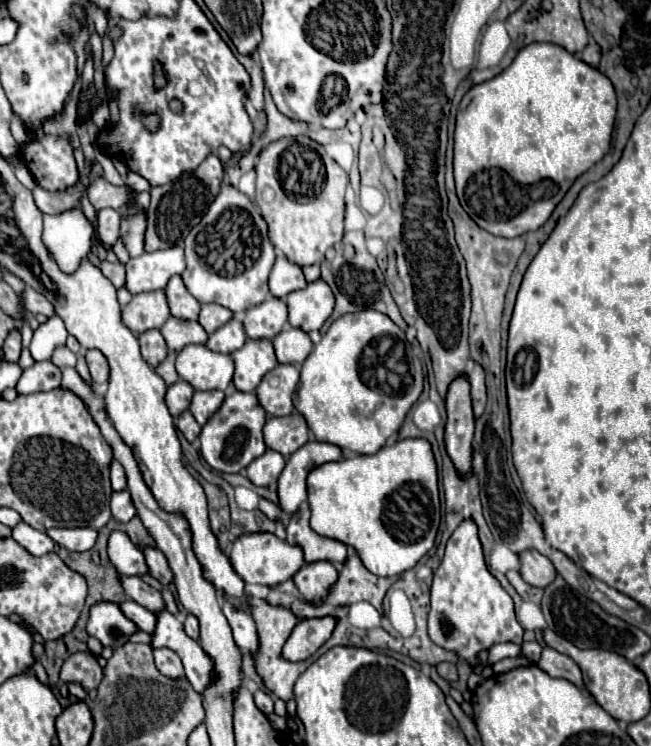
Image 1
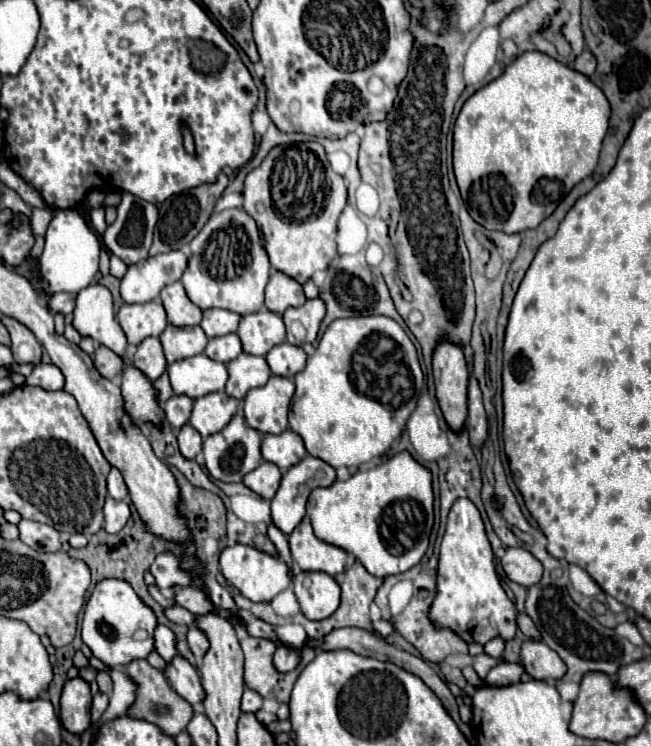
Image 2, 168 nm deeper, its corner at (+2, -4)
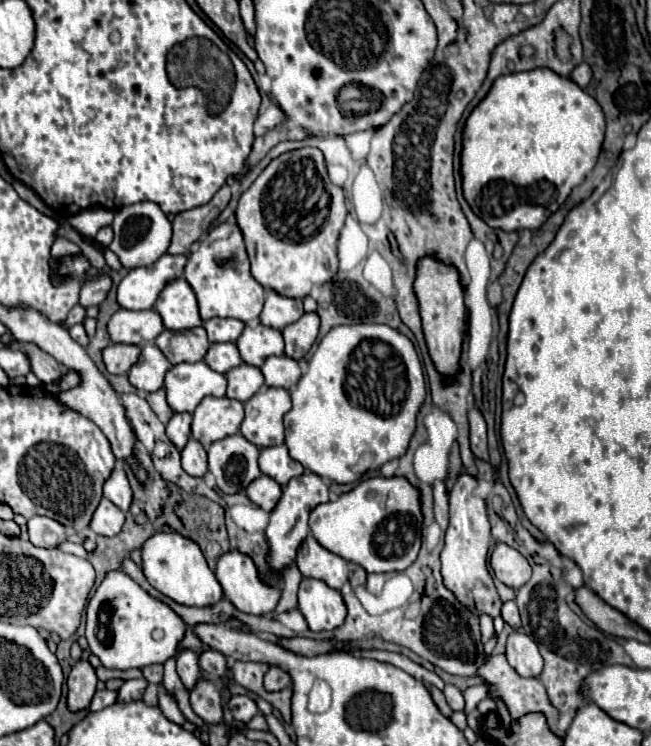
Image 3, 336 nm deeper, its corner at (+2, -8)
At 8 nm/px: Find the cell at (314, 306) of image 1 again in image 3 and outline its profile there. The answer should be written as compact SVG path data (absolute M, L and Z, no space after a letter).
M305 313L299 321L287 325L281 333L285 339L285 355L293 357L293 359L301 359L317 339L319 315Z

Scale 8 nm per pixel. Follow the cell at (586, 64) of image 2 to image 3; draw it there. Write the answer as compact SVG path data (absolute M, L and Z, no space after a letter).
M583 61L579 63L573 71L571 71L571 79L579 85L579 87L587 87L587 83L591 81L591 67Z

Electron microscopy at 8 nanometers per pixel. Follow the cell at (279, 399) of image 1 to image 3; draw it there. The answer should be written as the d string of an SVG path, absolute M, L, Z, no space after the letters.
M261 387L245 403L241 433L259 449L283 443L283 415L291 409L291 395L281 387Z

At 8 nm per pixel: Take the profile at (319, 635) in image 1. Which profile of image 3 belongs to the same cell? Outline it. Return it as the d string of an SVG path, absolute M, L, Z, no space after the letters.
M271 665L267 675L265 675L265 689L267 691L279 691L279 689L285 689L291 685L291 677L287 671L283 671L281 667L277 665Z

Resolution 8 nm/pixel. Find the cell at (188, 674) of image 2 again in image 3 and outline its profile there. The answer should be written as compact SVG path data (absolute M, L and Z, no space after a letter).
M199 677L199 681L191 689L191 707L207 725L219 723L223 719L223 703L219 687L211 679Z

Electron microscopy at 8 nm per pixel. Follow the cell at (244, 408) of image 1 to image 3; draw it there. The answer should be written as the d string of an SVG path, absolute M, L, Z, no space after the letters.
M241 433L215 441L209 447L209 471L217 479L217 487L223 493L241 493L257 479L259 449L247 441Z

